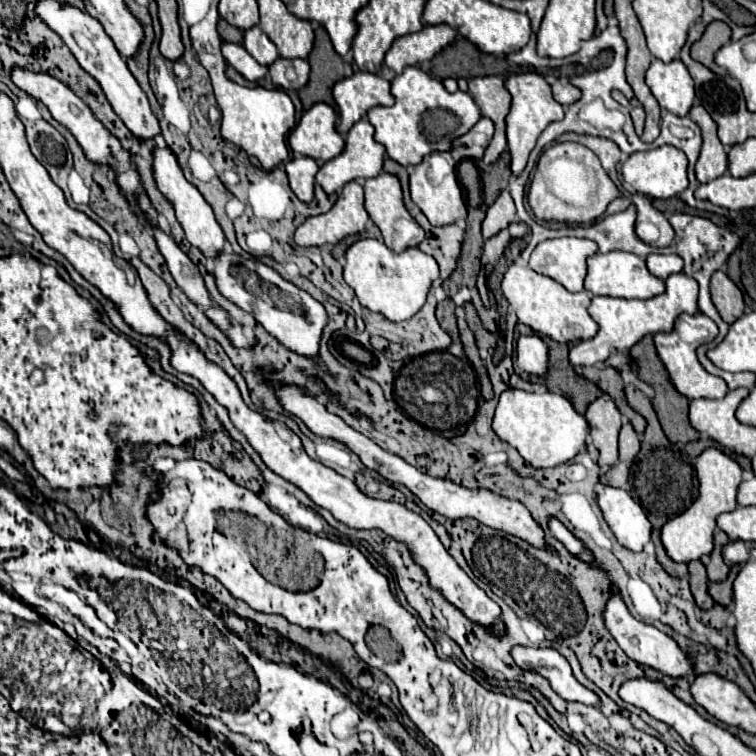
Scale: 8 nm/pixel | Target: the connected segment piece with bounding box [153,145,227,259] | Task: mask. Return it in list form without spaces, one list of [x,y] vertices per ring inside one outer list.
[[[153,147],[153,179],[157,183],[157,189],[161,191],[161,195],[173,205],[175,209],[175,217],[179,221],[179,225],[185,231],[187,241],[199,249],[203,253],[203,257],[213,259],[215,253],[219,253],[219,249],[225,249],[225,233],[219,227],[219,223],[213,217],[211,207],[207,205],[207,201],[203,199],[203,195],[197,191],[195,185],[191,185],[185,175],[183,169],[177,163],[177,155],[173,153],[171,147]]]

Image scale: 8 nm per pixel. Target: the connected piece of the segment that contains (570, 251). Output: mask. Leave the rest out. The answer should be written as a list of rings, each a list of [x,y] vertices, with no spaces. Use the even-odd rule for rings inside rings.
[[[559,237],[539,243],[529,259],[529,267],[561,283],[567,291],[581,291],[587,273],[585,259],[597,253],[597,243],[577,237]]]

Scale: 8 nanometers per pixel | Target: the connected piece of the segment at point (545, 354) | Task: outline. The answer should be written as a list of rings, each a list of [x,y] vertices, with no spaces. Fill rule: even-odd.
[[[521,335],[517,339],[517,365],[521,371],[535,377],[547,377],[549,375],[547,363],[549,363],[549,347],[541,337]]]

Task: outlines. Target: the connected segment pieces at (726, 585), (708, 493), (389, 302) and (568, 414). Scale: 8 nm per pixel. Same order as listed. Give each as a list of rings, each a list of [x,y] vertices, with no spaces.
[[[733,565],[729,577],[725,581],[721,581],[721,583],[709,583],[709,593],[711,593],[711,597],[717,603],[721,603],[725,607],[731,607],[731,603],[733,603],[733,581],[735,581],[738,573],[739,565]]]
[[[717,447],[705,449],[697,457],[693,469],[695,469],[695,475],[699,479],[699,497],[683,513],[669,519],[661,529],[661,541],[663,541],[663,547],[665,547],[667,555],[673,561],[679,561],[679,563],[689,563],[693,559],[699,559],[701,555],[711,553],[715,519],[717,519],[719,513],[733,511],[737,507],[735,495],[737,495],[737,487],[741,483],[739,463],[735,459],[731,459],[729,455],[725,455]]]
[[[377,239],[355,241],[347,249],[345,259],[347,263],[343,267],[343,277],[347,285],[355,291],[359,303],[369,311],[385,315],[389,321],[411,319],[423,307],[431,281],[439,275],[437,261],[431,255],[419,251],[417,247],[395,253]]]
[[[511,389],[499,397],[493,417],[493,431],[499,439],[515,447],[531,467],[545,469],[571,461],[585,447],[589,425],[587,419],[579,415],[563,395],[549,391],[527,393],[521,389]]]

